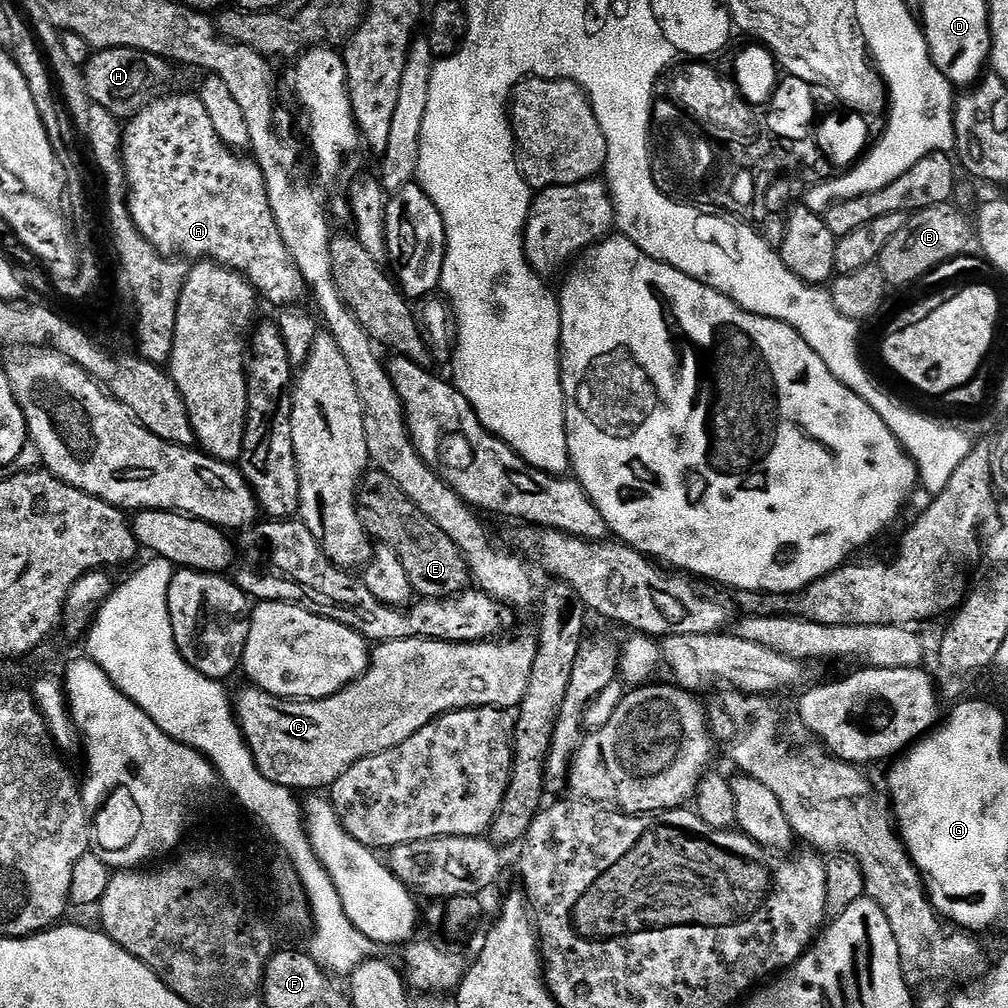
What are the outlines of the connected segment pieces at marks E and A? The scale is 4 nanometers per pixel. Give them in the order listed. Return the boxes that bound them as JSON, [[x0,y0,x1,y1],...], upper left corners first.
[[356,470,469,600],[120,92,306,305]]

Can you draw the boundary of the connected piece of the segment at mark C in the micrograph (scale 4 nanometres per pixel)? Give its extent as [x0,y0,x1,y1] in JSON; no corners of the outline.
[234,632,536,790]

